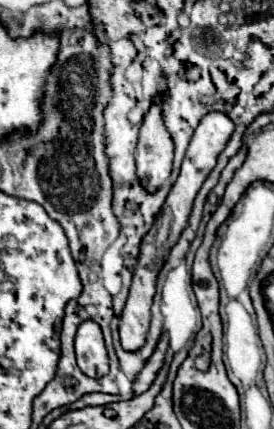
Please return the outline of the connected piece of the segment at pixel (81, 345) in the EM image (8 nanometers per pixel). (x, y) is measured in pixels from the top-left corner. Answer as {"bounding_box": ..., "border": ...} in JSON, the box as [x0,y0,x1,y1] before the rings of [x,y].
{"bounding_box":[74,320,108,378],"border":[[[92,320],[80,324],[74,340],[78,368],[90,378],[102,378],[108,374],[108,354],[104,348],[104,338],[100,326]]]}

